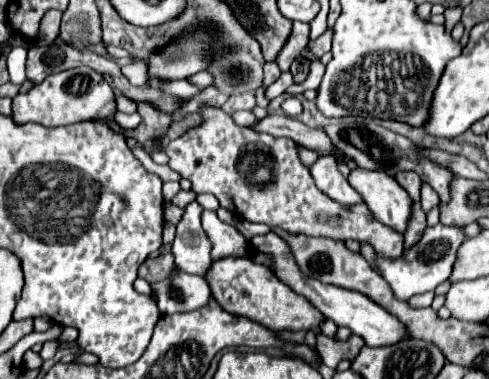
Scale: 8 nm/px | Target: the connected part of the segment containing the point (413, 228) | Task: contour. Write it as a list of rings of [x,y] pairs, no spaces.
[[[414,202],[412,206],[414,206],[414,208],[412,208],[412,214],[410,214],[406,232],[404,232],[404,248],[410,248],[412,244],[416,244],[416,240],[420,240],[424,228],[427,227],[426,214],[424,214],[424,210],[420,208],[420,204]]]

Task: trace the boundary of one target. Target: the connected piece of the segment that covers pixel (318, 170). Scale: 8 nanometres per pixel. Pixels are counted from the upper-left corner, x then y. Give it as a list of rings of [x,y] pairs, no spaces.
[[[322,156],[316,160],[316,164],[310,168],[312,178],[316,186],[330,196],[334,202],[352,206],[352,204],[362,204],[362,196],[348,184],[348,180],[338,172],[336,160],[332,156]]]

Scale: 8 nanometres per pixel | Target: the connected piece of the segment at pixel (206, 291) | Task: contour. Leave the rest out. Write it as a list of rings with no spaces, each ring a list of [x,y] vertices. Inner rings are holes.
[[[176,268],[164,282],[152,284],[162,314],[176,314],[202,308],[210,298],[210,286],[204,278],[192,276]]]

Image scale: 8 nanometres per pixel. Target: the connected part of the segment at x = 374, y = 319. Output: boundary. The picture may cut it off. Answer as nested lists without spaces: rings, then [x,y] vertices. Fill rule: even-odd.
[[[268,232],[264,236],[254,236],[250,240],[250,244],[256,248],[256,250],[262,250],[266,254],[272,254],[272,270],[274,274],[284,282],[288,284],[292,290],[296,290],[298,294],[306,296],[326,318],[330,318],[336,326],[346,326],[350,328],[356,336],[362,336],[366,346],[394,346],[402,340],[410,340],[412,336],[408,334],[406,326],[396,318],[392,316],[390,312],[384,312],[384,308],[380,304],[374,304],[374,300],[370,300],[368,296],[360,294],[360,292],[354,292],[354,290],[346,290],[346,288],[338,288],[338,286],[330,286],[330,284],[322,284],[318,280],[312,280],[308,276],[304,276],[292,254],[290,254],[290,248],[286,246],[286,242],[282,238],[278,238],[276,234]]]

